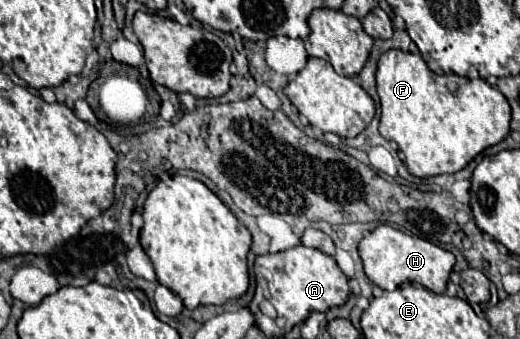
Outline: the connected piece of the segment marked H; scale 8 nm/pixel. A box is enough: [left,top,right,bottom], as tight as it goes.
[358,224,456,294]

